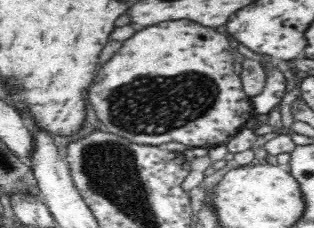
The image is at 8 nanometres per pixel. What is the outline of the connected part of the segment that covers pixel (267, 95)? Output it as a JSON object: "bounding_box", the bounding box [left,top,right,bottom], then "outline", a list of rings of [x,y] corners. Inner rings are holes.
{"bounding_box":[250,62,288,115],"outline":[[[274,62],[262,63],[265,73],[264,90],[256,96],[250,97],[250,105],[256,115],[268,114],[274,107],[280,104],[286,92],[288,80],[284,73],[274,66]]]}

